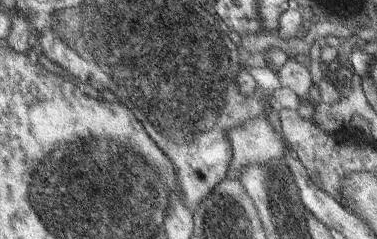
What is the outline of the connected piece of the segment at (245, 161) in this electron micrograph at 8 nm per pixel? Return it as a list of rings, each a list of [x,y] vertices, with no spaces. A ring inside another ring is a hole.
[[[264,115],[254,116],[253,120],[246,122],[246,124],[230,129],[229,132],[226,132],[226,136],[228,136],[232,156],[226,178],[232,181],[236,181],[239,178],[239,173],[243,170],[242,165],[257,164],[264,166],[271,158],[280,159],[283,150],[289,147],[284,140],[284,136],[277,133]]]

